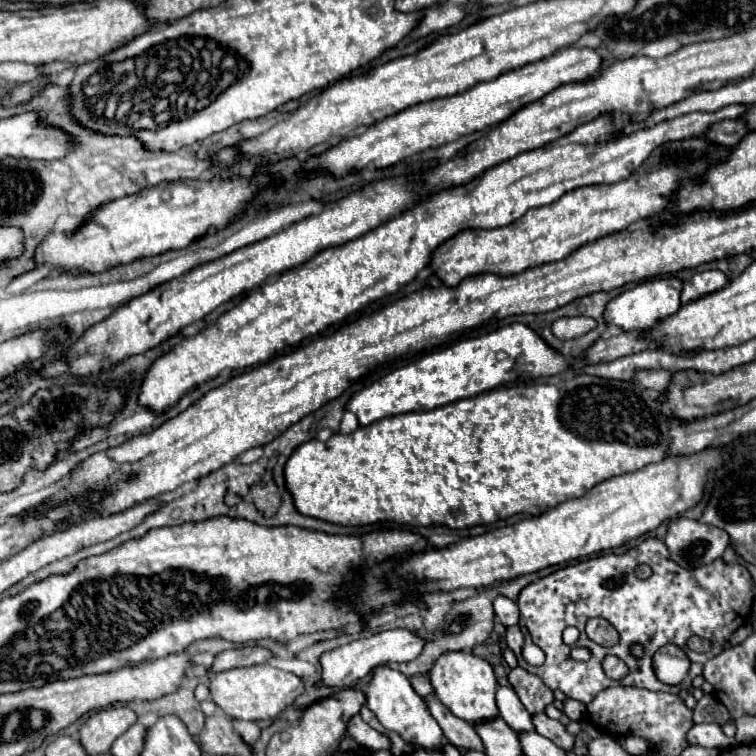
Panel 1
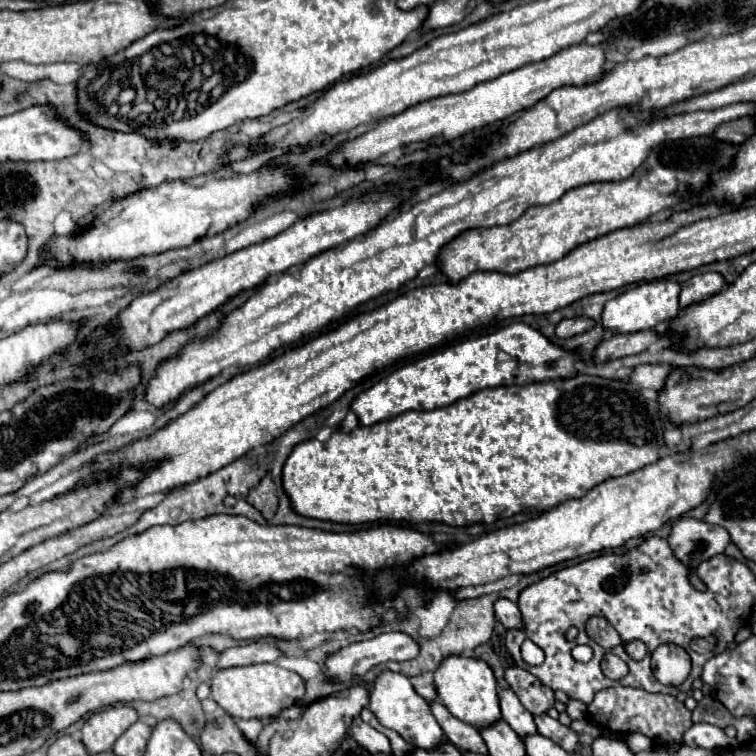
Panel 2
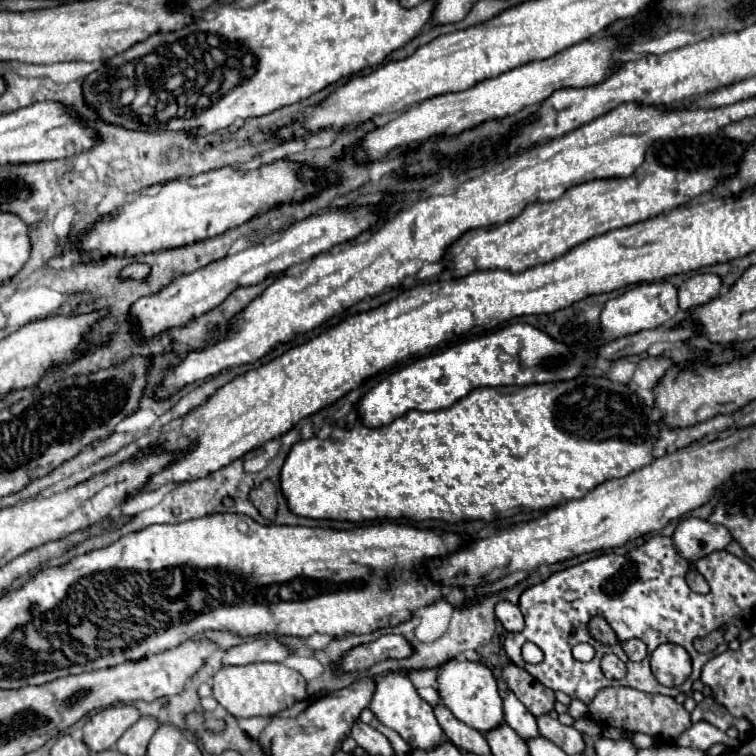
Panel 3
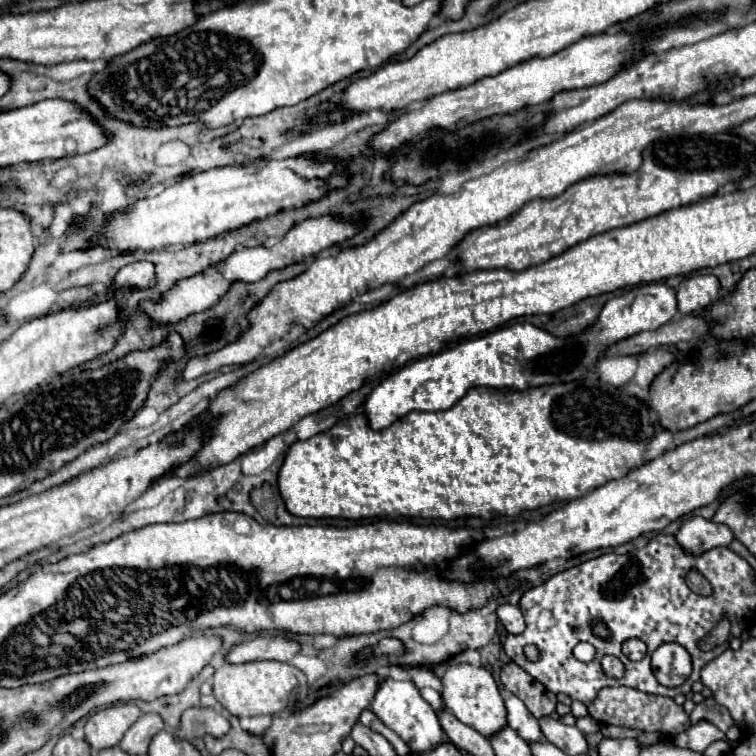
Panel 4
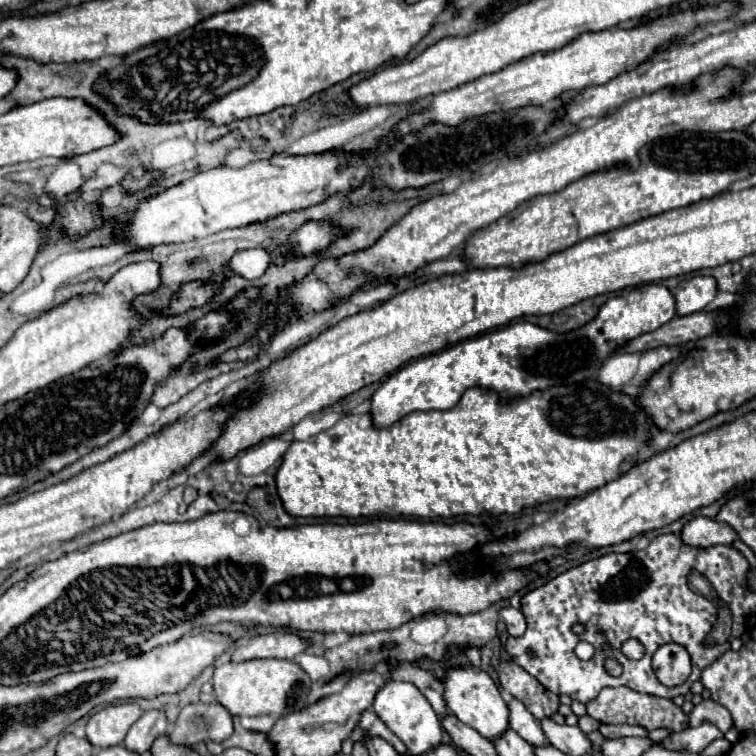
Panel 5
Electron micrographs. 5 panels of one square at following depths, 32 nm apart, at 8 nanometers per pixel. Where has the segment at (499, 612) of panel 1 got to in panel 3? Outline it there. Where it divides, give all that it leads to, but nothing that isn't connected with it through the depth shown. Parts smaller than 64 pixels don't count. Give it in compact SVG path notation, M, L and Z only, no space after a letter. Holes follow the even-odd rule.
M502 600L496 604L496 618L502 622L502 626L508 632L522 632L524 630L524 618L522 618L520 608L508 600Z

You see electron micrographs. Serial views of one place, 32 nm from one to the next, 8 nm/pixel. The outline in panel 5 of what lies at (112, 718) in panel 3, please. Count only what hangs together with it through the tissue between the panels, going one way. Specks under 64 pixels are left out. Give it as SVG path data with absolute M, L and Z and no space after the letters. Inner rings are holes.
M134 702L112 704L94 716L86 724L86 738L94 748L110 748L124 740L128 728L142 716L142 708Z

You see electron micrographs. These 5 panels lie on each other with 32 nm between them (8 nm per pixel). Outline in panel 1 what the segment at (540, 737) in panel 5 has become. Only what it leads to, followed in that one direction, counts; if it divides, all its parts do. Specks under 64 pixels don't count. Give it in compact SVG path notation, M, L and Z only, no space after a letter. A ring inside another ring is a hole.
M500 686L496 690L496 704L498 704L498 714L514 732L534 730L530 712L522 706L520 698L510 686Z

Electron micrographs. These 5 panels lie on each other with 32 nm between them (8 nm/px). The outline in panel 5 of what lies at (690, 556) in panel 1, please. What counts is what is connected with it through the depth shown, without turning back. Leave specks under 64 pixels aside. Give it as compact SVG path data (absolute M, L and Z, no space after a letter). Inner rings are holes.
M694 516L682 526L680 540L692 548L710 548L716 544L732 544L736 540L736 532L728 524L720 524L704 516Z

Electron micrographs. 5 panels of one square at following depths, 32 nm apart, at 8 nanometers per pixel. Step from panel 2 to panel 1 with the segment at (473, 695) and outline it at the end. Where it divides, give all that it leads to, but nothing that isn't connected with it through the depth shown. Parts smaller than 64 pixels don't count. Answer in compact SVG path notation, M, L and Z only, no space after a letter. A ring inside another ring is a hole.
M444 652L434 666L428 672L432 688L436 698L450 708L450 712L470 724L476 722L484 722L484 720L492 720L494 716L498 716L498 706L496 706L496 678L492 672L492 666L470 654L470 652Z

